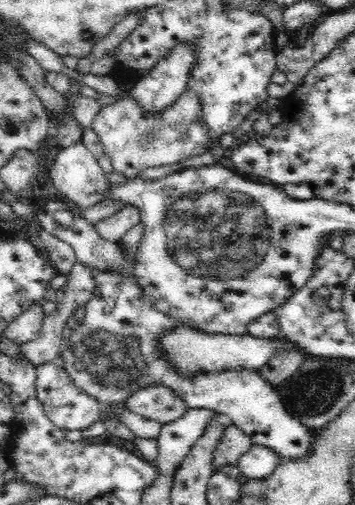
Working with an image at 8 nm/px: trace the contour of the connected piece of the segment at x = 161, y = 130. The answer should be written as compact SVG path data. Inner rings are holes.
M188 90L178 102L174 102L174 106L154 116L144 114L132 99L124 97L102 107L91 126L100 137L104 152L110 157L112 170L127 179L138 177L150 166L174 164L182 158L207 151L202 146L210 137L210 132L203 128L201 122L201 106L194 93L188 93Z

